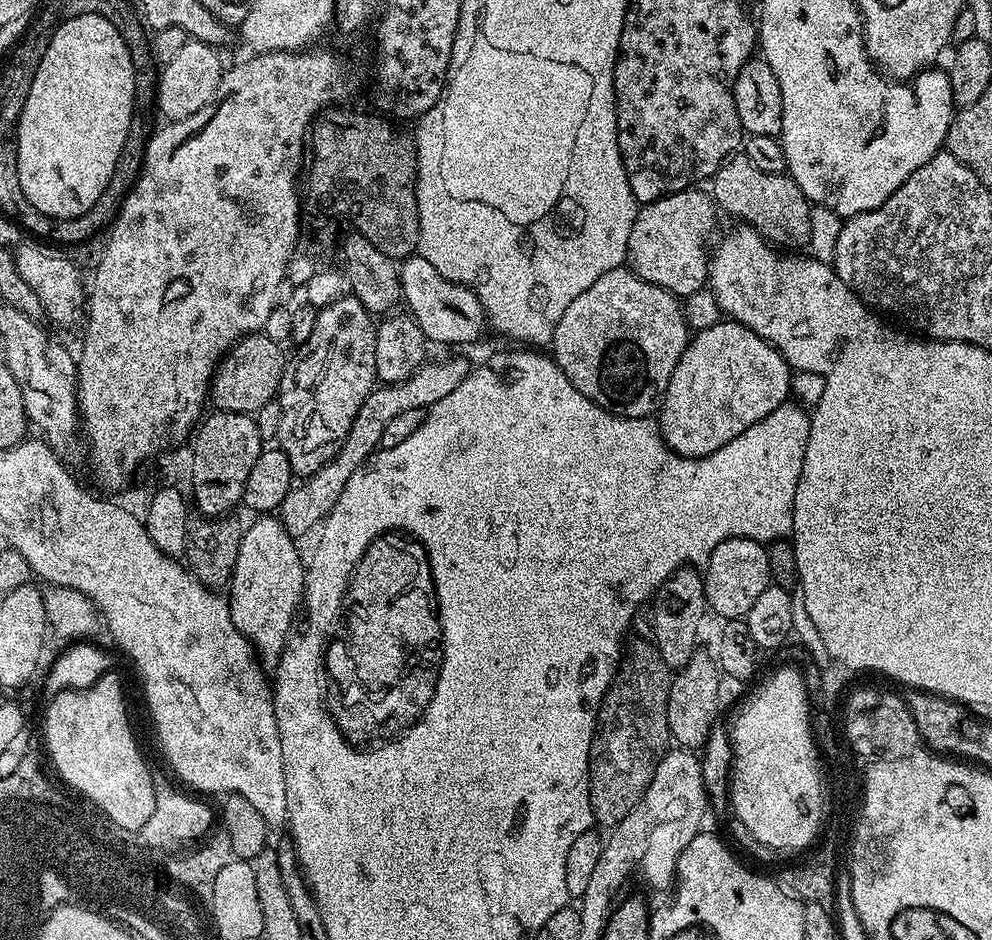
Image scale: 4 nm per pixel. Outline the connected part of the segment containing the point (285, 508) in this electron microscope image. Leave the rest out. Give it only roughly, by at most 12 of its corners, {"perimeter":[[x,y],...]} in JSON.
{"perimeter":[[462,357],[429,359],[358,406],[336,456],[278,509],[293,538],[319,529],[386,426],[468,376]]}

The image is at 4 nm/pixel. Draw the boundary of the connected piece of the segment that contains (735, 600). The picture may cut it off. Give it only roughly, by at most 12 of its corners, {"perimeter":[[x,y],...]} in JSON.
{"perimeter":[[733,536],[702,575],[708,608],[744,618],[773,583],[767,547]]}

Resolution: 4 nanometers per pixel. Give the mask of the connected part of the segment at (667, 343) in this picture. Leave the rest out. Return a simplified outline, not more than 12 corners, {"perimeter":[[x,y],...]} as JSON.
{"perimeter":[[606,270],[550,355],[590,402],[651,417],[690,329],[681,301]]}

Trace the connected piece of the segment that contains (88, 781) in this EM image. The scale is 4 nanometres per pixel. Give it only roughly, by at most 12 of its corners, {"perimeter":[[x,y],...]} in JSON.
{"perimeter":[[111,670],[53,695],[64,777],[138,830],[156,791]]}

